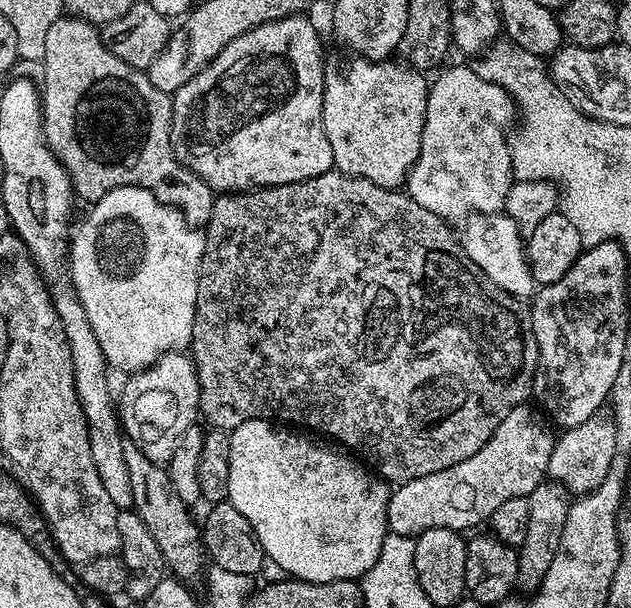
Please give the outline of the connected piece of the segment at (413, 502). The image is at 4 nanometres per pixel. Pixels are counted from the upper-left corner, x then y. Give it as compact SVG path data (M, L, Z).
M528 403L514 407L482 451L446 471L434 471L434 475L422 475L422 479L393 488L388 498L389 530L398 535L419 535L434 527L465 531L485 524L506 499L527 497L548 477L554 433L547 424L539 408Z

